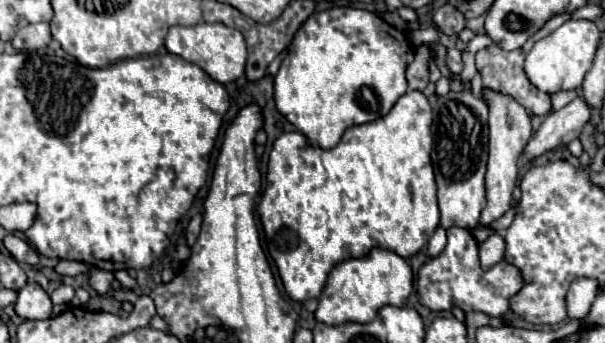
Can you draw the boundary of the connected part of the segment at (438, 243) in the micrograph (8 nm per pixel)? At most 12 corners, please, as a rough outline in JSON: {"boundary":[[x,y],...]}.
{"boundary":[[442,227],[432,235],[426,255],[436,257],[446,247],[446,231]]}

